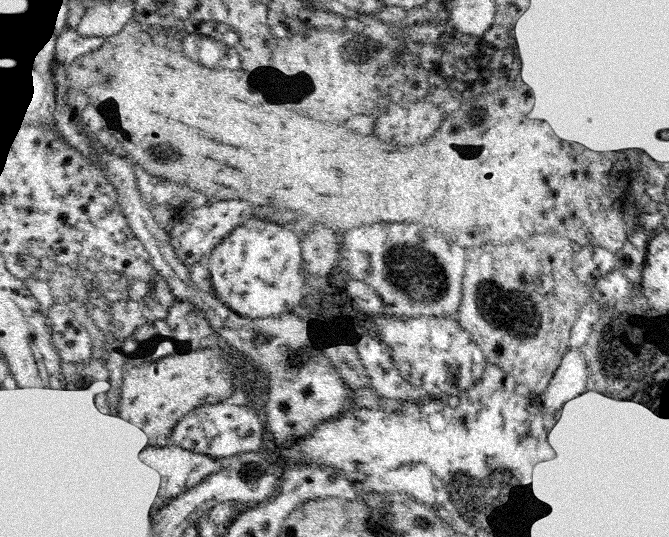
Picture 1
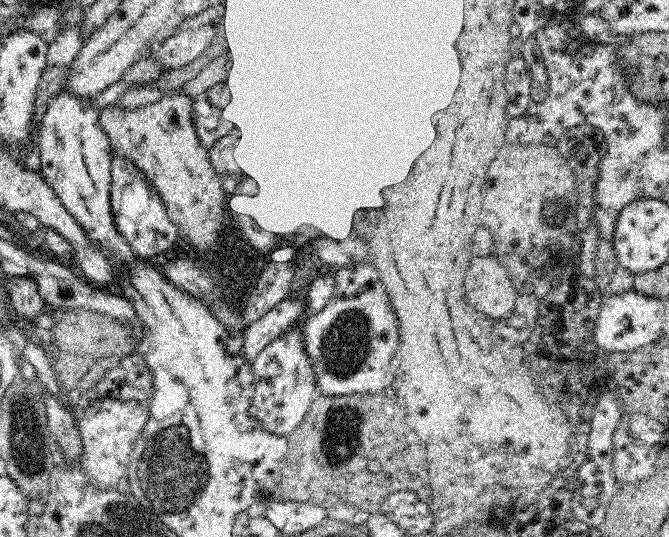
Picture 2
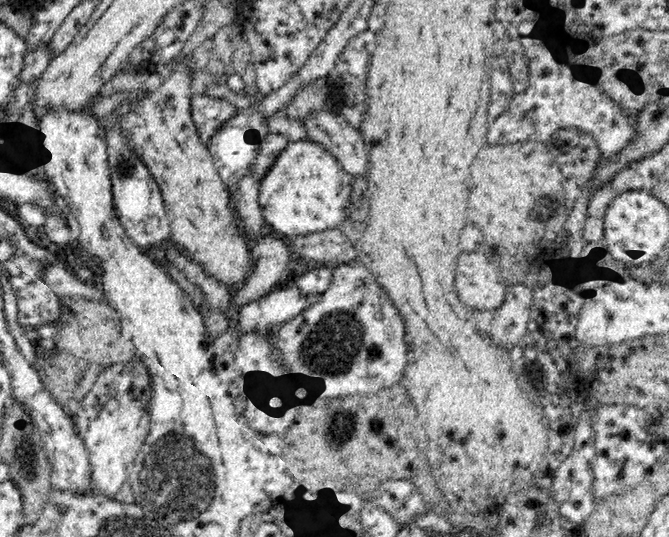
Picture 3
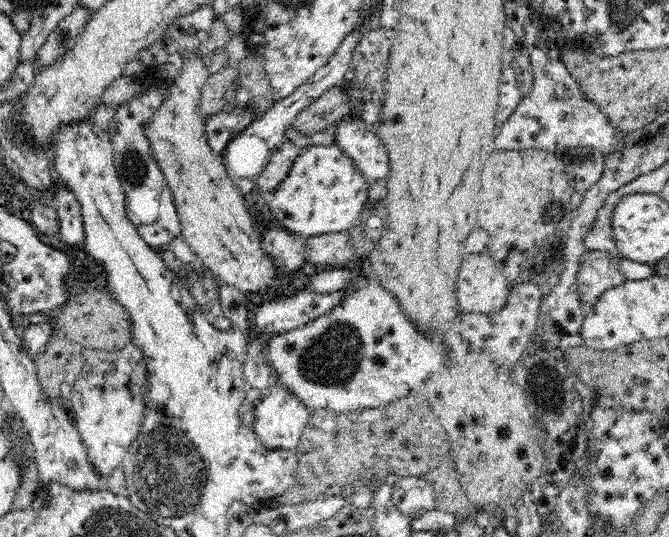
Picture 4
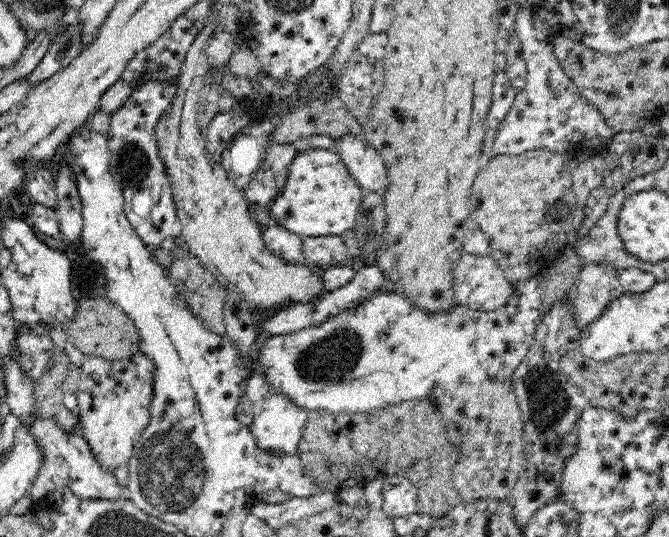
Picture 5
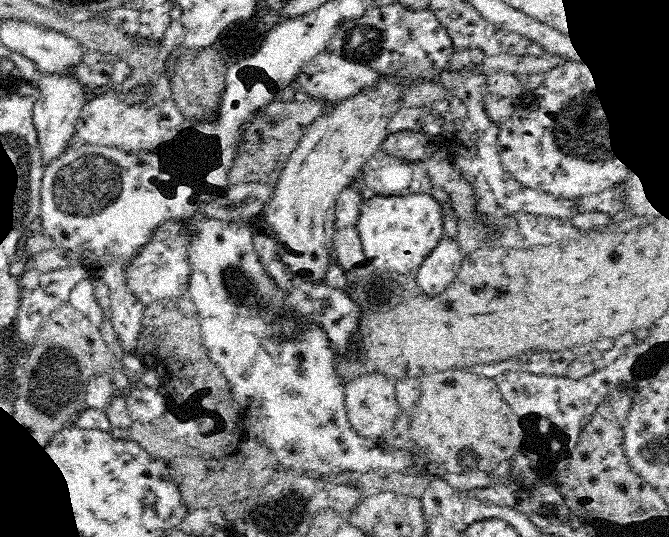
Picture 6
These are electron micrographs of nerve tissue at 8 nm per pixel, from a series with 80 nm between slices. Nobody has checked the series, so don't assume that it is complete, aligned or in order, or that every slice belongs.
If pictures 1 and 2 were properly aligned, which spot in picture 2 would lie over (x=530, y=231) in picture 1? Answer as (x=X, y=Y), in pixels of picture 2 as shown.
(x=421, y=447)

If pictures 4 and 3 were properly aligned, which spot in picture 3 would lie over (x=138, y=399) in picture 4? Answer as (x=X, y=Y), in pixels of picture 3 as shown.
(x=148, y=411)

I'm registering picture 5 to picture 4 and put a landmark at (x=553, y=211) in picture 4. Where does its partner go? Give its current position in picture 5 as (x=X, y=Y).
(x=555, y=213)

